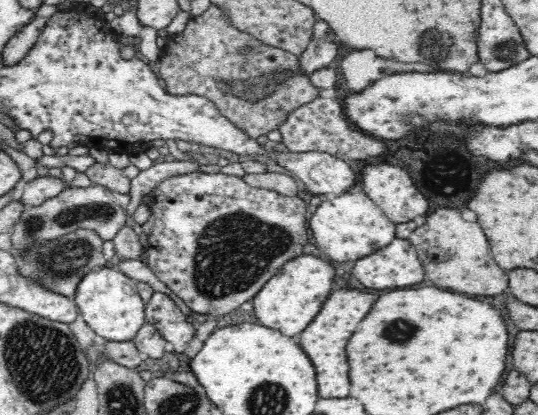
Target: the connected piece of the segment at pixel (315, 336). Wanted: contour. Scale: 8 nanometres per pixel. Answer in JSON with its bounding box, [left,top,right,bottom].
[300,289,374,399]

